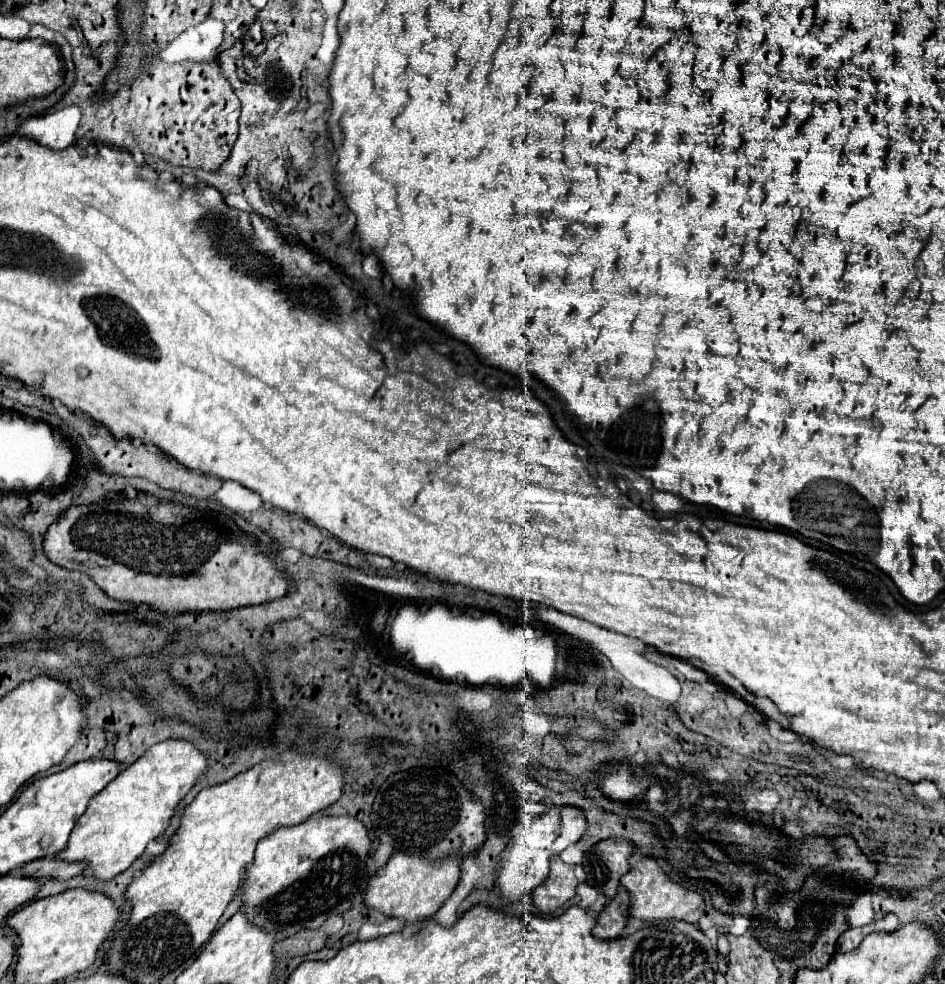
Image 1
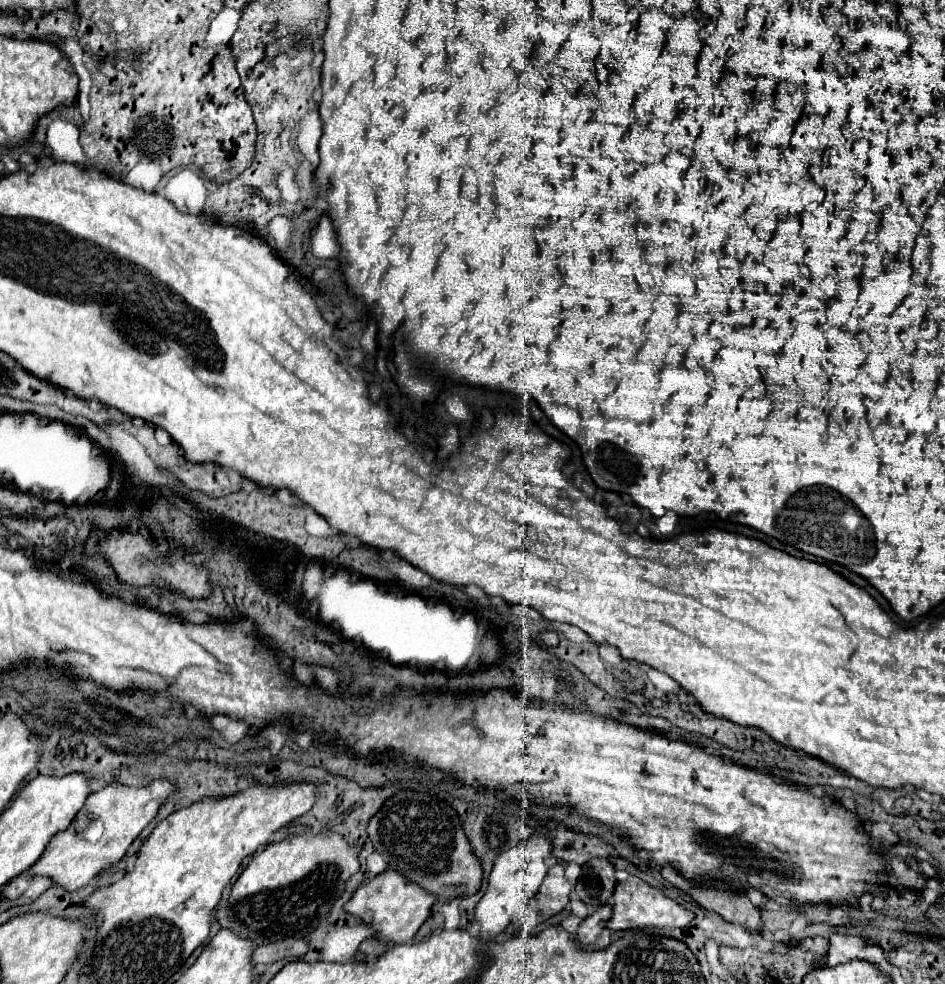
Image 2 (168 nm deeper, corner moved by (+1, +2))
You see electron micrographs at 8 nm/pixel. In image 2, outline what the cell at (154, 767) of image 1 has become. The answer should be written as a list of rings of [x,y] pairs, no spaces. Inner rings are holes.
[[[153,780],[145,788],[115,784],[91,792],[81,812],[77,812],[73,824],[65,832],[57,832],[57,836],[53,836],[49,848],[45,848],[37,864],[29,868],[29,874],[45,876],[67,892],[79,890],[125,856],[131,842],[157,816],[157,810],[173,790],[175,786],[171,782]]]

